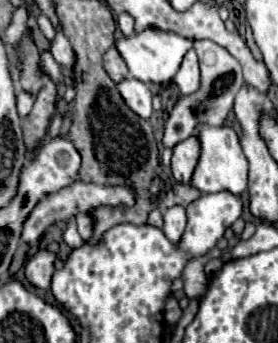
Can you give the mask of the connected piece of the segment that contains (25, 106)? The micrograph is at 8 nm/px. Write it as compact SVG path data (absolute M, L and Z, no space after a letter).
M19 88L19 90L17 90L17 112L19 112L21 120L25 120L25 118L29 116L33 104L35 104L35 94Z

